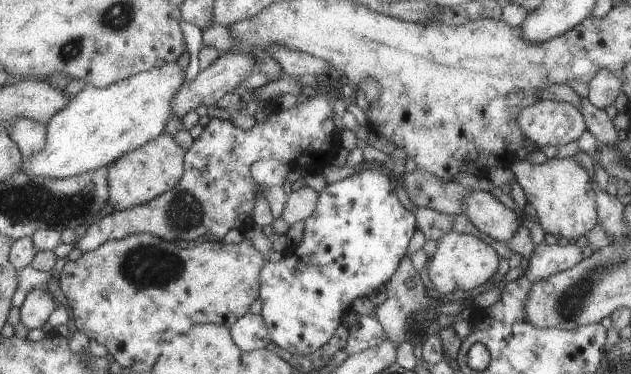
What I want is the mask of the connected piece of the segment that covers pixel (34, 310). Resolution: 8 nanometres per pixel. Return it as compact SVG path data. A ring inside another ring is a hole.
M32 289L19 307L19 323L26 329L42 329L55 309L54 301L41 289Z

